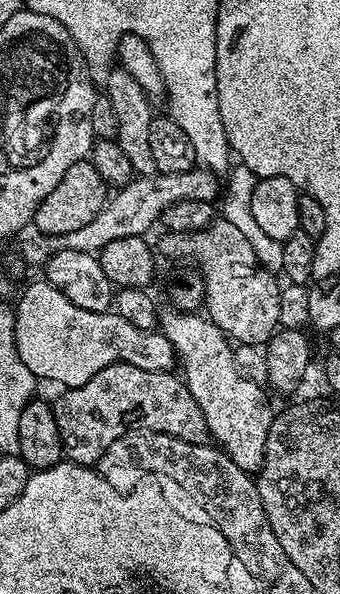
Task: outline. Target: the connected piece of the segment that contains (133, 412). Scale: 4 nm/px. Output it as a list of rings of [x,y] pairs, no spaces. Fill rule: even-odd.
[[[115,363],[101,369],[80,387],[62,393],[53,406],[63,454],[82,467],[98,464],[105,449],[127,431],[156,431],[186,443],[207,443],[209,439],[201,405],[193,401],[186,382],[170,371],[149,372],[136,365]]]

